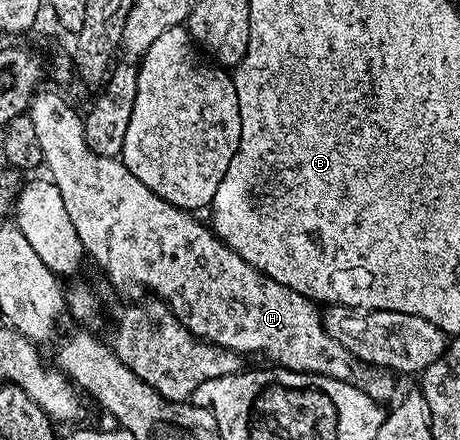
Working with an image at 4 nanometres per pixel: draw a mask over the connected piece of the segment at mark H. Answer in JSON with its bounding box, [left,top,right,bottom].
[29,90,396,402]

